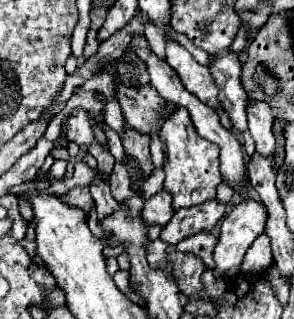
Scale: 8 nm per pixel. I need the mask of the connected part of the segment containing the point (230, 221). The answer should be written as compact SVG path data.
M245 199L237 203L231 213L221 223L221 233L217 247L213 251L213 259L217 263L215 275L223 277L231 267L239 267L245 251L251 243L265 233L267 211L265 205L253 199Z

